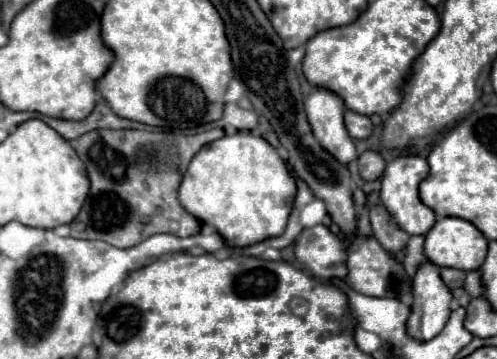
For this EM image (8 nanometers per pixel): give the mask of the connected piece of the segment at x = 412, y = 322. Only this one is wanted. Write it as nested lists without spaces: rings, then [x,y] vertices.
[[[422,263],[414,275],[414,301],[406,323],[408,335],[416,341],[430,341],[444,329],[450,317],[452,293],[444,285],[436,265]]]

